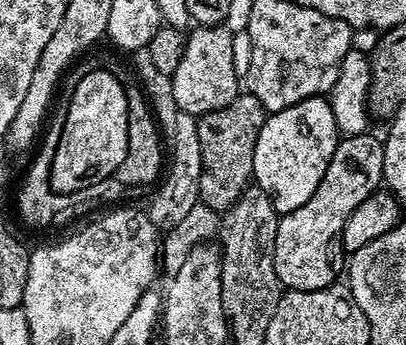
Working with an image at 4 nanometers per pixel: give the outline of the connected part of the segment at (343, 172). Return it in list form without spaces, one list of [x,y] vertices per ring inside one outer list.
[[[361,132],[357,136],[347,136],[338,139],[337,149],[327,166],[327,174],[323,174],[323,182],[315,186],[315,194],[299,206],[299,210],[291,210],[284,213],[278,222],[278,233],[275,235],[274,244],[274,270],[278,275],[278,282],[282,289],[302,292],[303,290],[323,290],[338,283],[343,265],[347,260],[347,253],[341,235],[343,226],[347,226],[347,218],[373,192],[378,191],[383,184],[383,158],[385,157],[385,145],[380,139],[376,140],[373,134]]]

